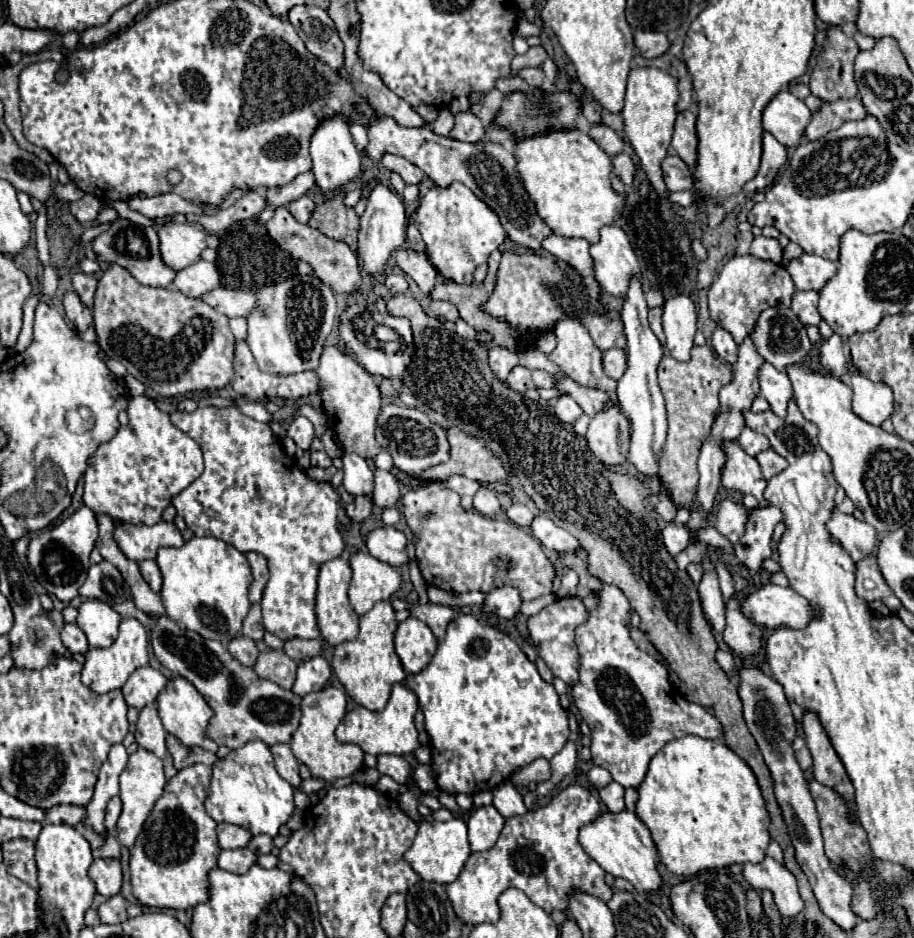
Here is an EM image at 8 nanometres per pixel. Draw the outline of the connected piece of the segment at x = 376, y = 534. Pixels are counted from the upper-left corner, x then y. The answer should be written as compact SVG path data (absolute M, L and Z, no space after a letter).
M378 527L368 533L366 547L372 557L384 561L392 567L400 567L408 563L406 557L406 537L396 527Z

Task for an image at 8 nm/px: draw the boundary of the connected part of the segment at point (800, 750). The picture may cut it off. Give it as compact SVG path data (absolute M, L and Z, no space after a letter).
M796 737L794 739L794 753L796 753L796 759L800 763L800 767L806 771L808 767L812 767L812 755L808 751L808 745L802 737Z

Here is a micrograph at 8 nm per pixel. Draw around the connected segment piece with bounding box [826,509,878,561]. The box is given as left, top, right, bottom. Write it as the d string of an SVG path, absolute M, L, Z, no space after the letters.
M838 509L832 511L832 519L826 523L830 535L840 541L840 545L850 553L854 561L860 561L874 553L878 543L878 533L866 521L858 521L852 515L844 515Z

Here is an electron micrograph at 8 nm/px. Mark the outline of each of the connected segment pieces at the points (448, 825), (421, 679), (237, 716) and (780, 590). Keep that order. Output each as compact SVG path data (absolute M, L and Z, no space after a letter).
M454 817L450 821L422 821L418 827L418 835L412 843L412 847L404 853L404 859L410 863L410 867L424 879L424 881L434 881L440 885L456 881L460 875L466 859L470 855L470 845L468 845L468 829L466 823L460 817Z
M458 615L450 625L448 625L448 633L446 633L446 639L442 643L438 643L438 651L436 655L432 657L432 661L416 675L410 675L406 677L406 685L416 693L418 697L418 703L420 703L420 709L424 713L424 729L426 733L430 735L430 751L432 751L432 769L434 769L434 775L436 775L436 785L440 791L446 791L446 793L452 793L452 795L460 795L460 793L468 793L468 795L476 795L480 791L490 791L490 789L496 789L498 785L502 785L504 781L508 781L512 777L514 771L530 765L534 759L538 757L546 757L546 759L552 759L562 747L564 743L568 741L568 735L570 735L570 729L568 729L568 717L566 717L566 711L560 707L560 701L558 701L558 693L554 691L552 685L548 685L540 675L538 675L538 669L532 661L528 661L528 657L522 653L522 649L518 647L518 643L514 639L510 639L506 633L498 631L498 629L492 629L488 625L482 625L476 617L472 615Z
M168 617L152 619L156 623L150 637L154 655L174 675L188 679L214 711L206 729L208 739L228 749L238 749L252 739L262 739L266 745L290 741L292 731L296 731L300 723L300 697L296 693L260 679L252 667L234 659L220 641L204 639L196 631L182 629Z
M774 583L760 585L756 591L748 593L740 601L740 611L756 625L764 625L768 629L776 629L780 625L804 627L804 623L816 615L816 607L808 607L804 597L796 595L790 587Z

